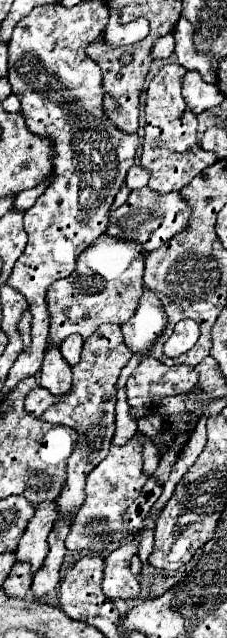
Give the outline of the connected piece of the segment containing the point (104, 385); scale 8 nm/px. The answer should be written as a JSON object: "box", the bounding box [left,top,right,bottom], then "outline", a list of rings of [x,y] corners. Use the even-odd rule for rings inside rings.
{"box":[39,325,131,513],"outline":[[[99,325],[99,329],[85,341],[81,363],[73,367],[73,387],[69,395],[51,405],[39,419],[53,423],[53,425],[67,425],[73,427],[79,435],[77,445],[67,459],[67,477],[57,499],[59,513],[75,513],[83,505],[83,489],[87,475],[107,457],[113,433],[115,433],[115,403],[117,403],[117,379],[121,369],[131,359],[131,351],[123,345],[121,325]]]}

